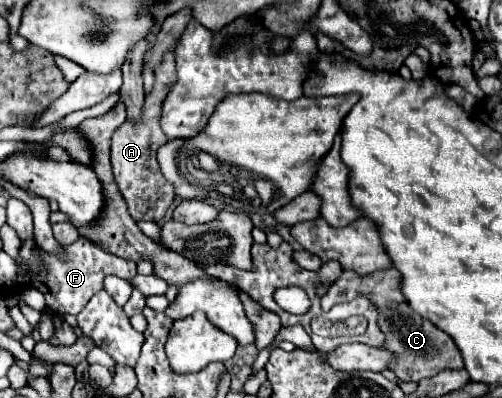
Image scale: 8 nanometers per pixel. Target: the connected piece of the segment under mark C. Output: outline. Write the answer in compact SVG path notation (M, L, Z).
M395 268L379 270L369 276L357 276L355 272L345 270L329 286L329 292L321 298L321 308L323 308L323 312L329 312L335 304L351 302L357 296L365 296L381 312L379 328L381 328L381 332L385 332L385 344L381 348L395 354L395 360L393 360L393 364L389 364L389 370L393 370L399 380L419 382L423 378L431 378L431 376L439 374L441 370L463 368L463 358L461 358L461 352L459 352L457 344L453 342L453 338L447 332L435 328L433 322L415 314L409 308L409 304L405 304L405 296L401 296L401 274Z

